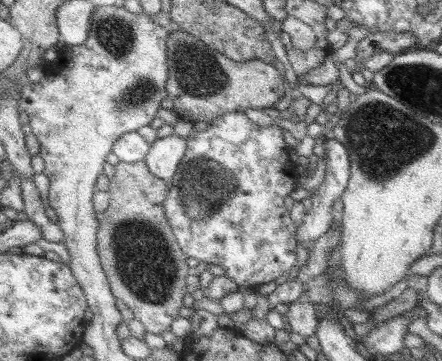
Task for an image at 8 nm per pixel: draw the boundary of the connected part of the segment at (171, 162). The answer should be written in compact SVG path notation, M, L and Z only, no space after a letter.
M170 134L150 144L149 152L143 162L153 176L163 179L170 185L186 148L187 138Z

